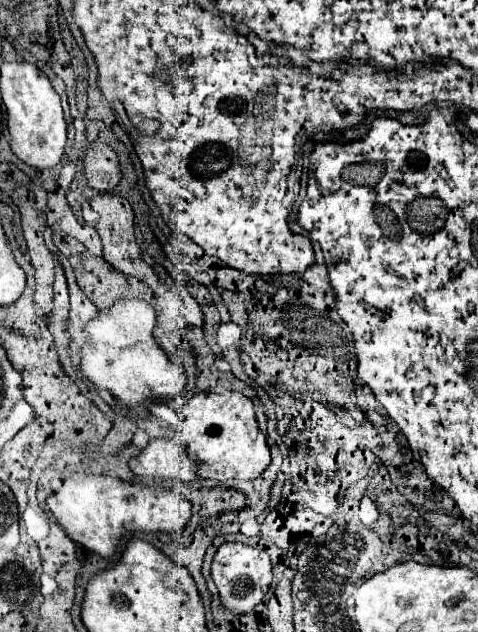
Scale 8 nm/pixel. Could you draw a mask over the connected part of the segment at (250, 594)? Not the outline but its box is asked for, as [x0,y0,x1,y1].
[211,542,271,612]

